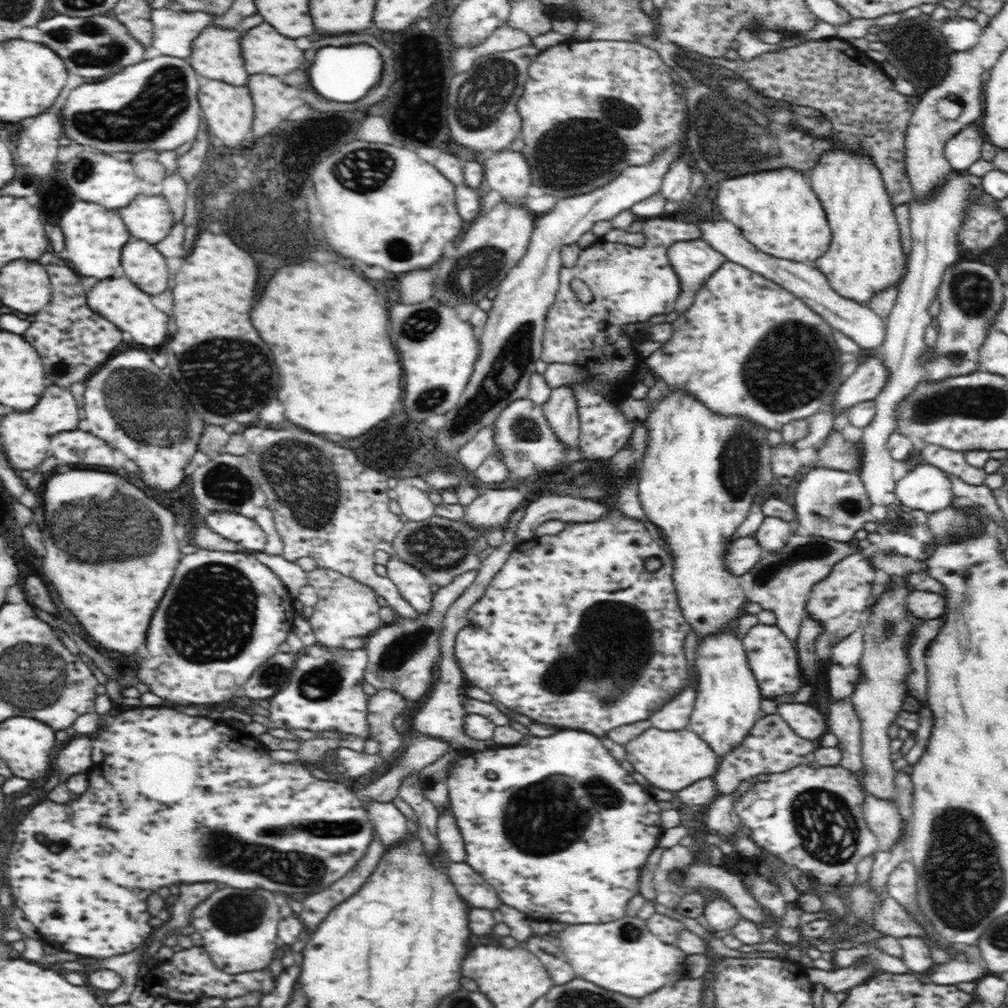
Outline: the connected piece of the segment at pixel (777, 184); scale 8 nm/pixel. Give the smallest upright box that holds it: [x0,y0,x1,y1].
[716,166,831,264]

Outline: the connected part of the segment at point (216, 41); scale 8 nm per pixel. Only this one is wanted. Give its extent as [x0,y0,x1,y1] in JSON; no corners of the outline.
[189,27,250,85]

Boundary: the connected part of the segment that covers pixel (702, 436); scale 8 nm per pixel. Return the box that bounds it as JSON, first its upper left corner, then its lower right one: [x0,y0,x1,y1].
[638,392,774,639]

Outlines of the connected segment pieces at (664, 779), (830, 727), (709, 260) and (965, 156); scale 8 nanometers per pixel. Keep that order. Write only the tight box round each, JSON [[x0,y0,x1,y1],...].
[[624,728,720,792],[825,700,861,775],[667,238,727,316],[944,122,984,171]]

